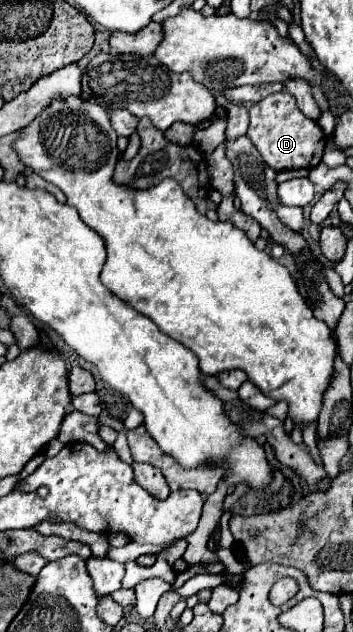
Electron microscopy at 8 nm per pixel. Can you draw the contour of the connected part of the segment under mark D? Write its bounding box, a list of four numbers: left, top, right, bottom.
[247,91,325,171]

